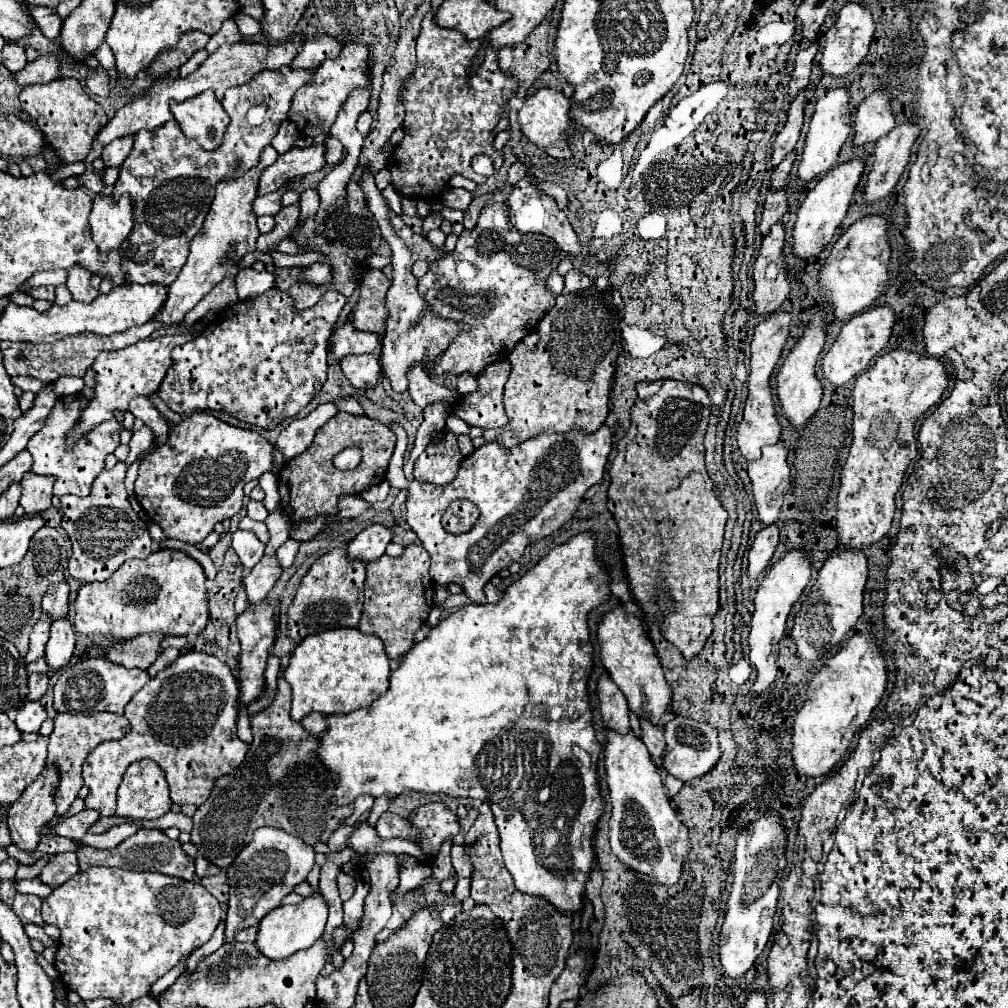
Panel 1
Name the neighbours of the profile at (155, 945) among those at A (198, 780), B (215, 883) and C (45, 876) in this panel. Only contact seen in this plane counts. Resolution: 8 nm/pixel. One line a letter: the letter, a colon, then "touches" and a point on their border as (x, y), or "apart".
A: apart
B: touches (209, 891)
C: touches (65, 881)

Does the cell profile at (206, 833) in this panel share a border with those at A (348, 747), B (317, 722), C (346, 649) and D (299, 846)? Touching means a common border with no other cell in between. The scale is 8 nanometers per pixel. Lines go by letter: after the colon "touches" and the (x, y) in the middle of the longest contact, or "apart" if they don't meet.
A: touches (334, 775)
B: touches (309, 730)
C: touches (291, 698)
D: touches (266, 826)

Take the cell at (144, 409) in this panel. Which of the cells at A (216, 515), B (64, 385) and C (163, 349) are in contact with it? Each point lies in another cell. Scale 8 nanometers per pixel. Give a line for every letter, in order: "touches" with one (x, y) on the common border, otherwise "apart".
A: touches (163, 443)
B: apart
C: touches (133, 397)

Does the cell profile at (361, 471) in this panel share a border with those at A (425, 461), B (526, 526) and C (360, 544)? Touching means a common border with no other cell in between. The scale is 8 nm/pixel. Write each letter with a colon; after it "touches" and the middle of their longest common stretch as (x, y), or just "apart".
A: apart
B: touches (392, 452)
C: apart

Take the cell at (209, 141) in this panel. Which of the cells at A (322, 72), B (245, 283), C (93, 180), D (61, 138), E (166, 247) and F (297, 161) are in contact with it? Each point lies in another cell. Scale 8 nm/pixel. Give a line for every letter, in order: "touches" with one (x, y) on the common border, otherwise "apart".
A: apart
B: apart
C: apart
D: apart
E: touches (196, 140)
F: apart

